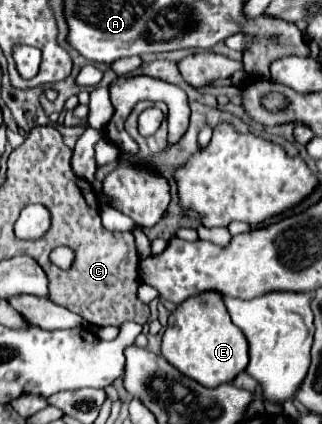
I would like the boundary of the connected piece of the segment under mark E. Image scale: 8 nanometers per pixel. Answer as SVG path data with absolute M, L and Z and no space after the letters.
M207 291L183 301L171 315L161 343L163 357L187 377L199 381L205 387L217 387L229 383L241 373L247 363L247 339L241 329L231 321L223 295L219 291Z

